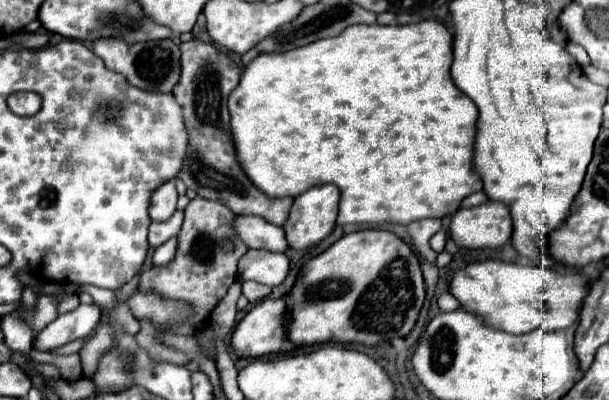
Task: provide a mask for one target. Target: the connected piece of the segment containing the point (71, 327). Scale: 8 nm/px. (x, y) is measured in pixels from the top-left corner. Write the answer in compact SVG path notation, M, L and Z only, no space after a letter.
M80 304L76 310L60 314L52 324L40 330L34 336L32 346L34 350L40 350L40 352L52 352L64 346L66 342L86 338L94 330L98 320L100 320L100 310L96 304L90 304L90 306Z

